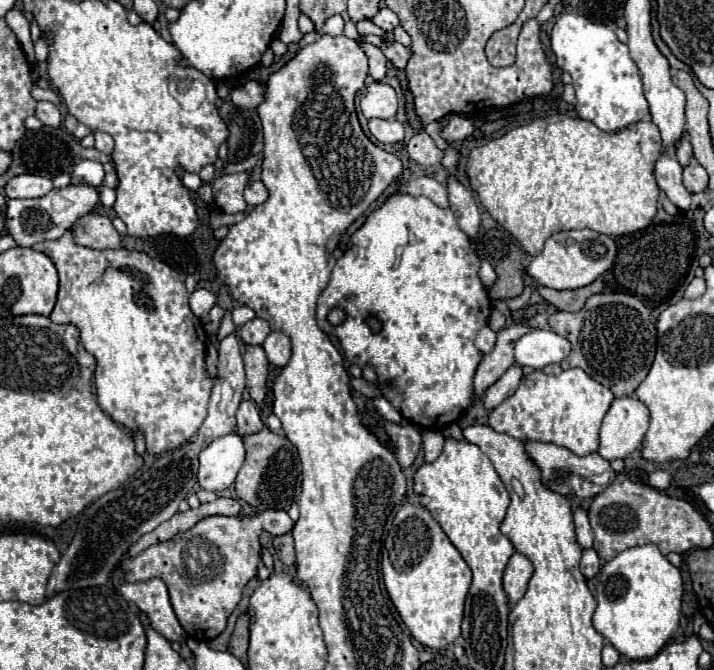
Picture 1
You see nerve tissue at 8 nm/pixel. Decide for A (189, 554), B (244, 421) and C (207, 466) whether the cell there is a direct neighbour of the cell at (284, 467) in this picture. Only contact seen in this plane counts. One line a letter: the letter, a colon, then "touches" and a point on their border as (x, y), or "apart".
A: touches (272, 508)
B: touches (253, 432)
C: touches (243, 460)

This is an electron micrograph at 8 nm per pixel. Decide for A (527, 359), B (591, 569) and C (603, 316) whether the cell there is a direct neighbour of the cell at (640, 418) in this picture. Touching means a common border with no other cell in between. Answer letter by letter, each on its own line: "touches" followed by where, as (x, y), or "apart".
A: apart
B: apart
C: touches (624, 395)

